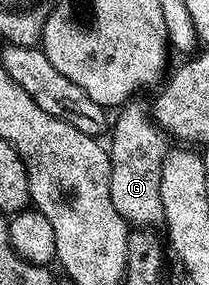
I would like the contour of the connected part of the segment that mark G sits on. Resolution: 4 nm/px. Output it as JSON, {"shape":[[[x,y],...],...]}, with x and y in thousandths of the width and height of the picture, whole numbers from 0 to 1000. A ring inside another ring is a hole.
{"shape":[[[622,351],[574,375],[531,442],[541,502],[512,512],[531,575],[531,716],[550,716],[550,744],[569,744],[569,758],[589,758],[622,796],[751,800],[789,772],[770,607],[780,561],[818,523],[818,484],[751,439],[718,375],[656,354],[675,351]]]}

